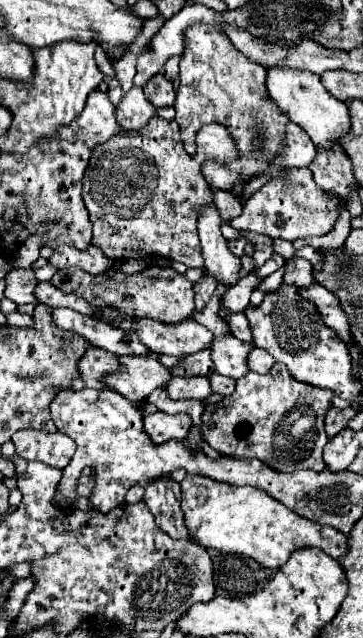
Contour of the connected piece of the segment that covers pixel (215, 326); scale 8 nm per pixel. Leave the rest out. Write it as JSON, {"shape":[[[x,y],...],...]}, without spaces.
{"shape":[[[218,285],[218,289],[214,291],[214,297],[211,298],[208,304],[200,312],[194,311],[191,316],[193,320],[204,325],[207,329],[210,329],[210,331],[214,333],[214,337],[218,337],[218,335],[222,337],[222,335],[228,335],[228,333],[230,333],[230,329],[228,329],[226,321],[222,321],[222,319],[218,317],[220,297],[224,295],[224,291],[226,291],[226,289],[228,289],[228,287]]]}

